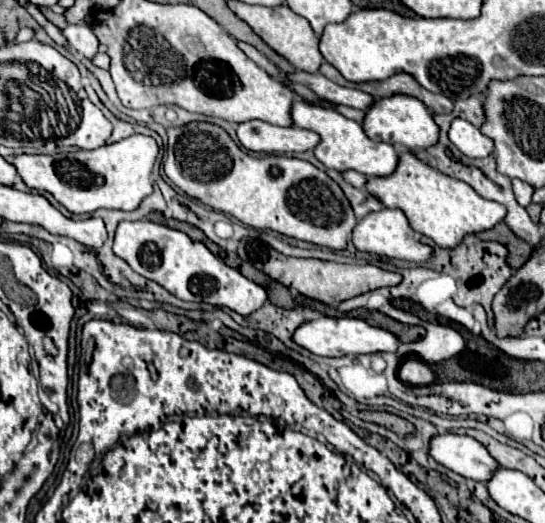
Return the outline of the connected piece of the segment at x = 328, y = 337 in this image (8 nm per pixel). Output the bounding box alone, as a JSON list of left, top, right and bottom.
[294,317,400,357]

